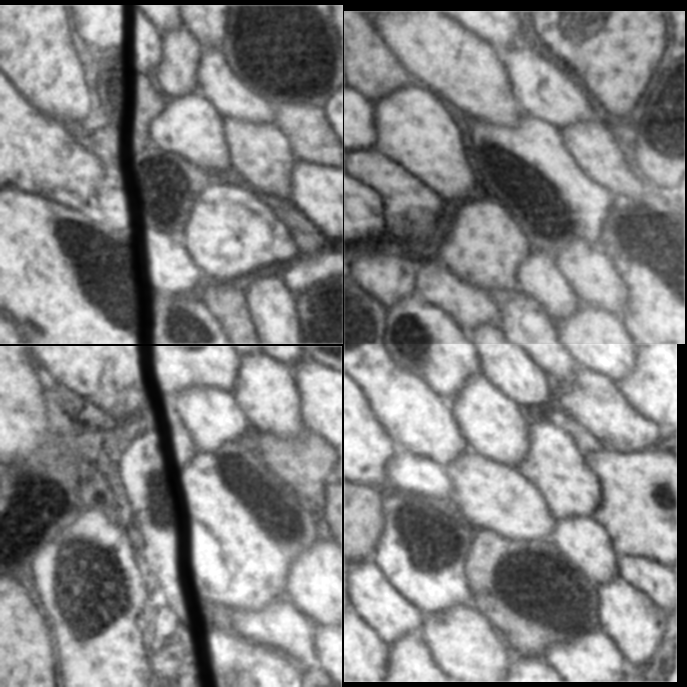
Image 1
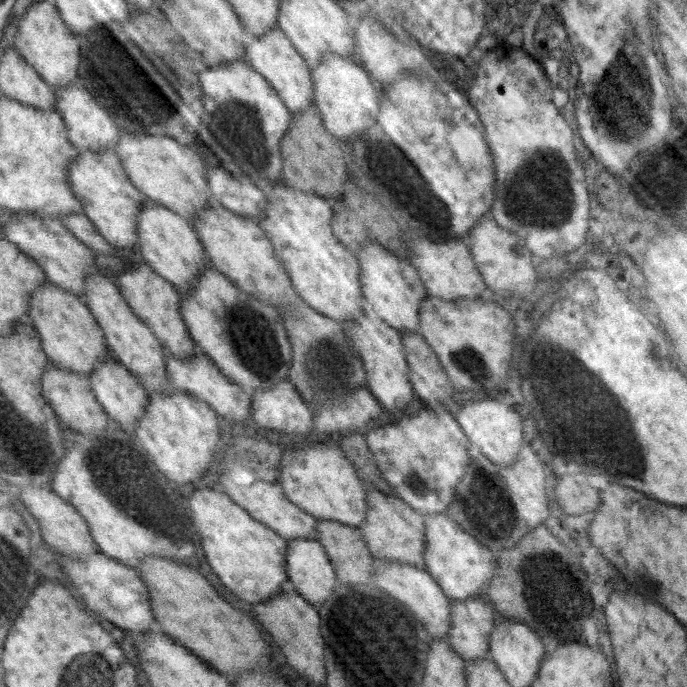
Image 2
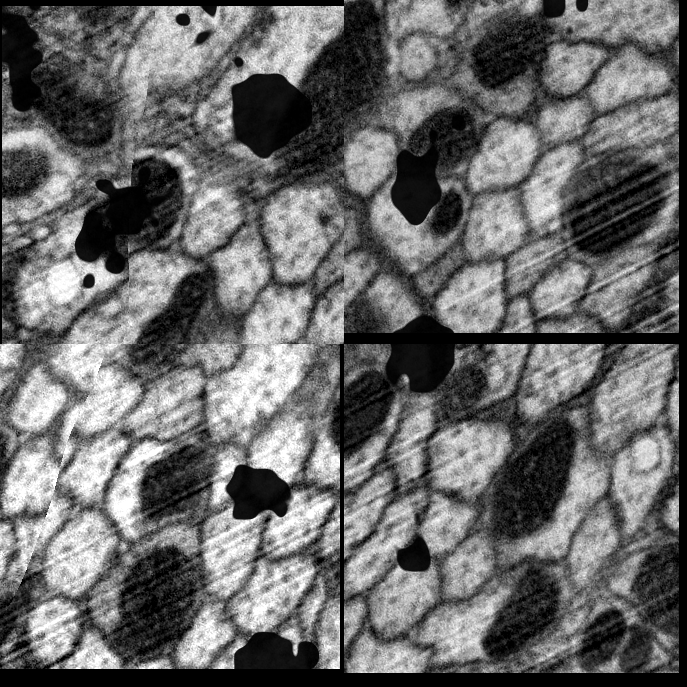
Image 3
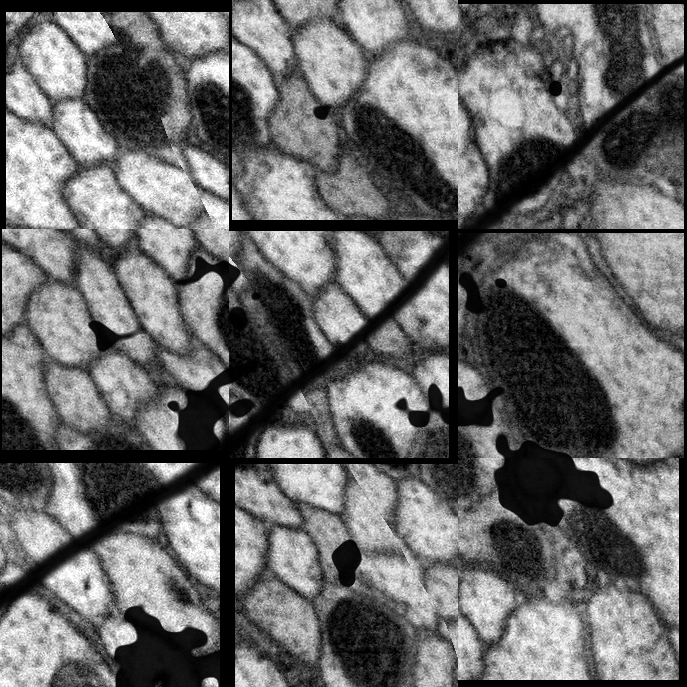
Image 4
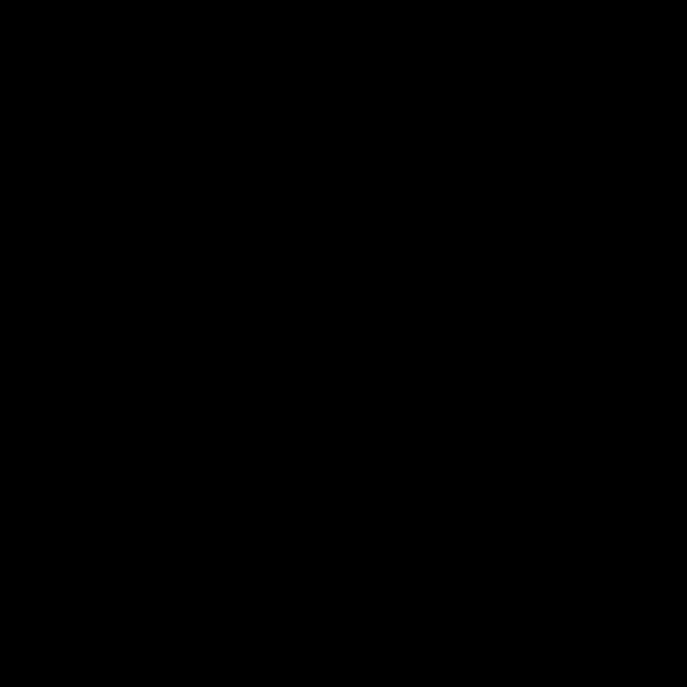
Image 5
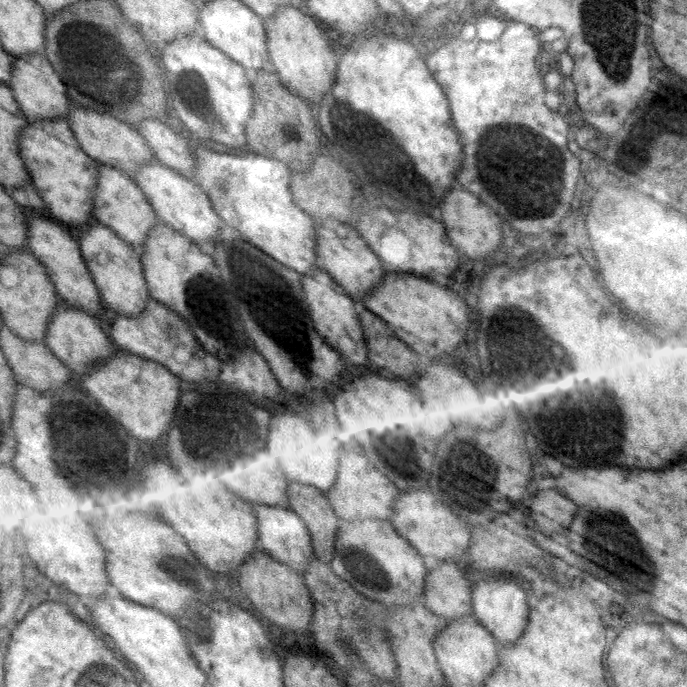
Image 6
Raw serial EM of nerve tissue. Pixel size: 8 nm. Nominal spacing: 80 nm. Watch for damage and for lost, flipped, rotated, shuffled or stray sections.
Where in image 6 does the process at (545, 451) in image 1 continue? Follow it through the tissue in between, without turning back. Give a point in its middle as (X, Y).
(67, 177)

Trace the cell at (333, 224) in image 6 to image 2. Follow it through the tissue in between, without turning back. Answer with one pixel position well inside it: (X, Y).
(393, 291)

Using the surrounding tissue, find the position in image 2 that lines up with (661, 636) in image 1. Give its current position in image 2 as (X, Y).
(24, 35)

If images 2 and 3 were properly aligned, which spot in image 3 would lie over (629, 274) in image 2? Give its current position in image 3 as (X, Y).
(194, 85)

